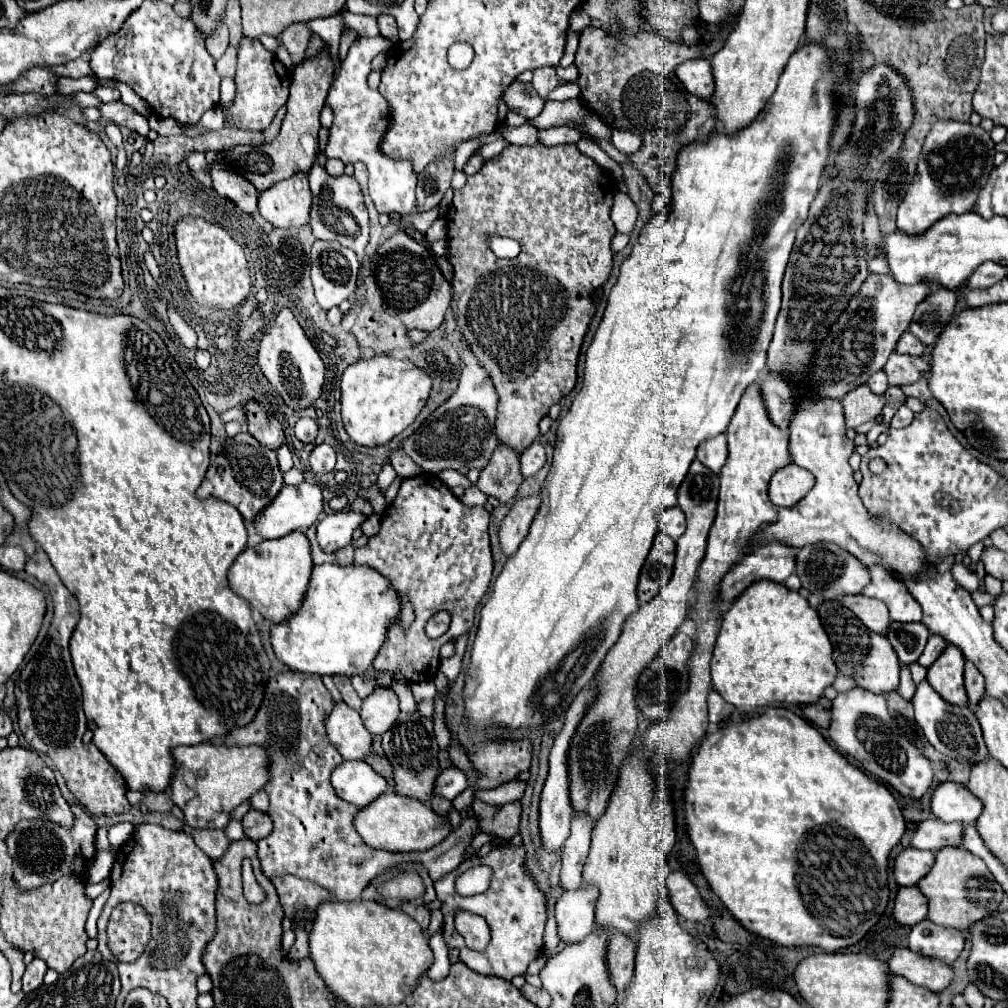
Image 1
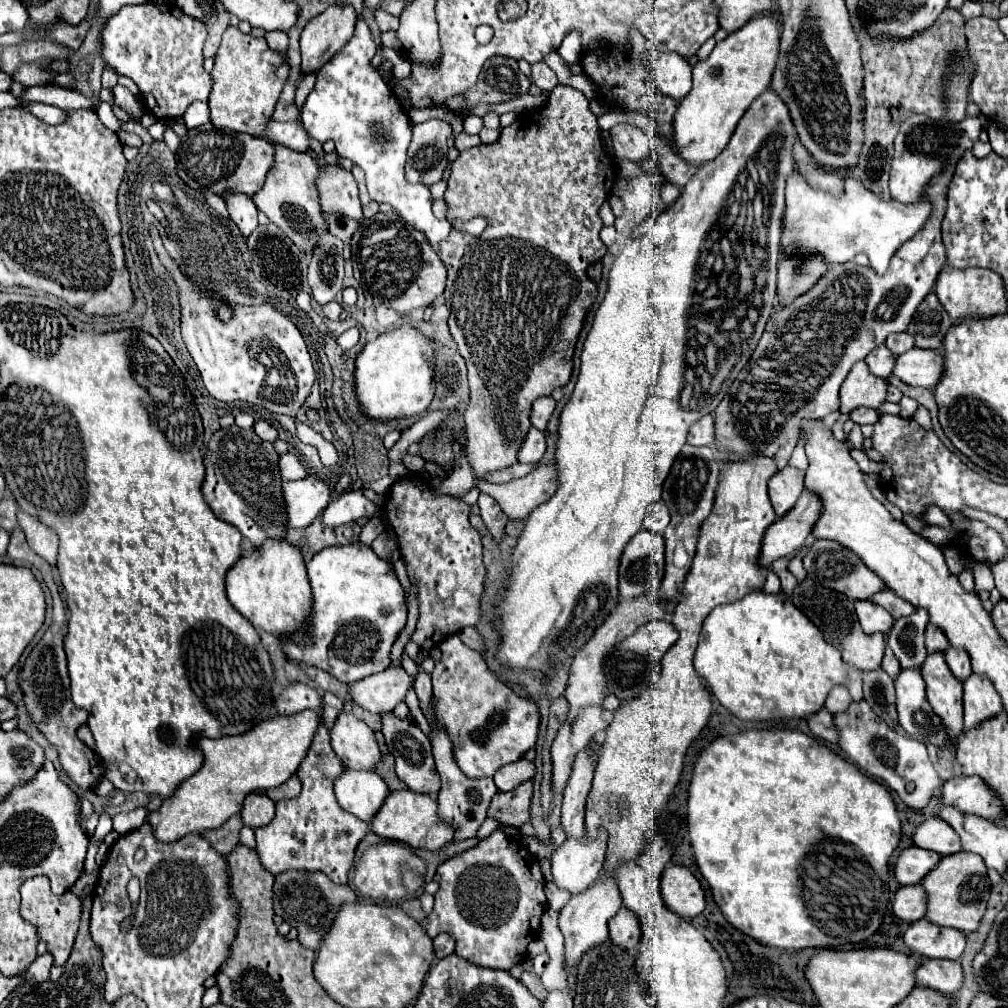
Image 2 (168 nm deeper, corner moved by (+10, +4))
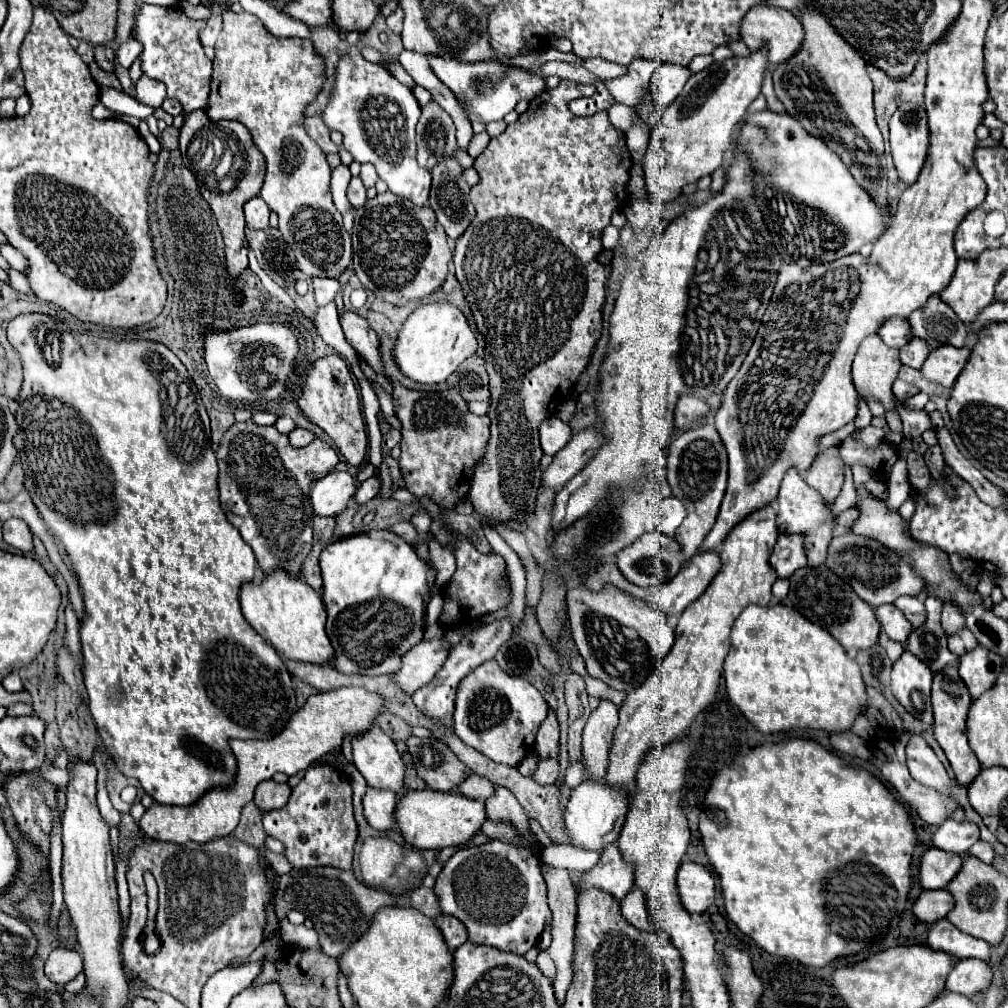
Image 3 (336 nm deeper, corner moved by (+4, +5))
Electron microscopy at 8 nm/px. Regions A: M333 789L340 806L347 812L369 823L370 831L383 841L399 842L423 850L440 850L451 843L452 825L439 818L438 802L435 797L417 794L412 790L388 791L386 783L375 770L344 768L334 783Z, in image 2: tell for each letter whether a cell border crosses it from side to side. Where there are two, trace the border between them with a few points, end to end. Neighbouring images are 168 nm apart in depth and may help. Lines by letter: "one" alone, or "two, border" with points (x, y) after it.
A: two, border (389, 791), (369, 820), (369, 823)

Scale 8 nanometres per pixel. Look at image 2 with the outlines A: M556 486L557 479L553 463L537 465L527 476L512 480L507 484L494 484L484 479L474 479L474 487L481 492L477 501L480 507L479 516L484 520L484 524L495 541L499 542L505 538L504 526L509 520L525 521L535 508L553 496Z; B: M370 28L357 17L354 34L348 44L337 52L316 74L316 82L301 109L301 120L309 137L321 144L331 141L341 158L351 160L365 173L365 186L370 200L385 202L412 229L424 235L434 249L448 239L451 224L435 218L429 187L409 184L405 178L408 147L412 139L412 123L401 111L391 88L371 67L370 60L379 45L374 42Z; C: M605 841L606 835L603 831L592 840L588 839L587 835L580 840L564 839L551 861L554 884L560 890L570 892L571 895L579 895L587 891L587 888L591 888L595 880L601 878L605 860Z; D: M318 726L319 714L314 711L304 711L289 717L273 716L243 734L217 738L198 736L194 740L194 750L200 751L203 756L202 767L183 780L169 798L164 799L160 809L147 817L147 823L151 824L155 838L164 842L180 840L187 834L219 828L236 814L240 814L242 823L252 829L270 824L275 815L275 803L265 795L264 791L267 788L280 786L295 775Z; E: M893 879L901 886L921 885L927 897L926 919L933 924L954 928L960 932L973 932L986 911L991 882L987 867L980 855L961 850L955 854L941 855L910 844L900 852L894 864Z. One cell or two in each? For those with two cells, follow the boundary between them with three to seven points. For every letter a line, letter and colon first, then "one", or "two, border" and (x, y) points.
A: two, border (481, 492), (486, 492), (496, 502), (508, 520)
B: one
C: one
D: two, border (263, 792), (251, 792), (243, 800), (239, 813)
E: two, border (941, 855), (935, 865), (919, 881), (920, 884)

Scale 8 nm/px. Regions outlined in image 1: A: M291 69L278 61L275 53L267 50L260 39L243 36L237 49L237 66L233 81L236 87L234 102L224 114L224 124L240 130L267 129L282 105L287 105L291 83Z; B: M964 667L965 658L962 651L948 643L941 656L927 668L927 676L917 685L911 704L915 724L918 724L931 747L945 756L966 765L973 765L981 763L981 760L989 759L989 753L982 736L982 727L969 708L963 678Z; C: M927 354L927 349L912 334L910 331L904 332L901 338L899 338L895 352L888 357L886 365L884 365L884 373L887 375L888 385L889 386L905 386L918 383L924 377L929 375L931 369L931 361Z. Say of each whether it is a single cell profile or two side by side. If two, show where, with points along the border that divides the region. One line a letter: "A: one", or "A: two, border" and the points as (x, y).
A: one
B: two, border (925, 678), (927, 683), (950, 703), (968, 707)
C: two, border (895, 352), (910, 355), (925, 356)

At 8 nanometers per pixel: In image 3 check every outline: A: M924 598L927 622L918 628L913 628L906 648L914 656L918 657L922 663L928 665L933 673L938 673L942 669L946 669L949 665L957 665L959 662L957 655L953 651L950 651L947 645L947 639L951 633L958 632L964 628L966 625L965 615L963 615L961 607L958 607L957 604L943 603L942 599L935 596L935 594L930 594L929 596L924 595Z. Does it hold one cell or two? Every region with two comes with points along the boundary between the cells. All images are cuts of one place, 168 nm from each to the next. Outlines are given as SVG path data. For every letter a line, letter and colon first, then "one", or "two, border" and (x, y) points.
A: two, border (943, 603), (940, 621), (944, 632), (948, 636)

